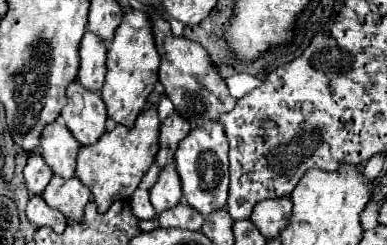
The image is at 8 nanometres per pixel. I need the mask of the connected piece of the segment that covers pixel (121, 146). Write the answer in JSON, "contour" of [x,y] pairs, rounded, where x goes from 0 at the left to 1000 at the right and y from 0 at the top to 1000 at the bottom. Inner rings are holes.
{"contour":[[[406,433],[375,441],[354,490],[344,531],[323,531],[318,514],[297,514],[287,539],[271,539],[245,588],[214,596],[199,629],[199,694],[194,718],[230,759],[240,792],[240,824],[251,857],[276,865],[297,816],[328,816],[359,759],[364,727],[385,694],[406,629]]]}

